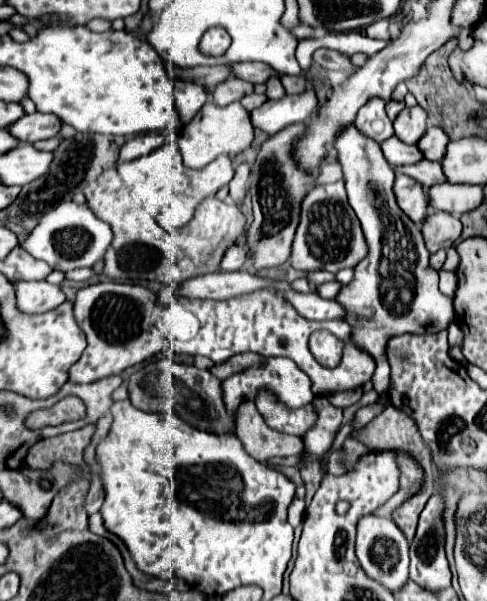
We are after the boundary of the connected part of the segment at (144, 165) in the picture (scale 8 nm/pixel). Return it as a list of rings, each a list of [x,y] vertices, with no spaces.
[[[171,139],[167,145],[155,149],[153,153],[149,153],[145,157],[139,157],[139,159],[129,161],[129,163],[121,163],[117,167],[117,171],[123,179],[123,183],[139,195],[139,199],[143,201],[145,211],[163,229],[183,227],[185,223],[189,223],[197,205],[207,197],[215,197],[215,193],[223,185],[229,185],[229,181],[235,175],[233,163],[227,157],[217,157],[205,169],[199,169],[199,171],[187,169],[181,161],[181,153],[179,153],[179,147],[177,147],[175,139]]]

